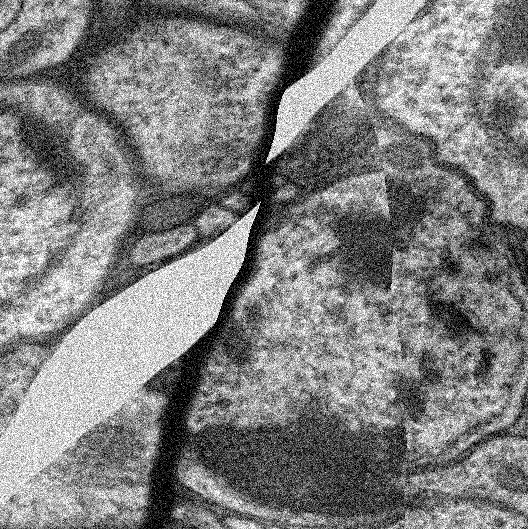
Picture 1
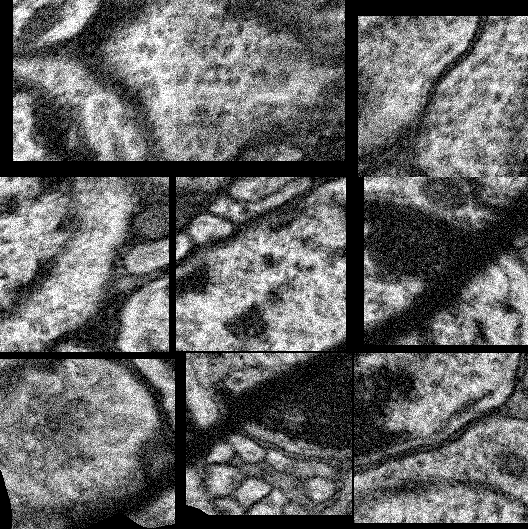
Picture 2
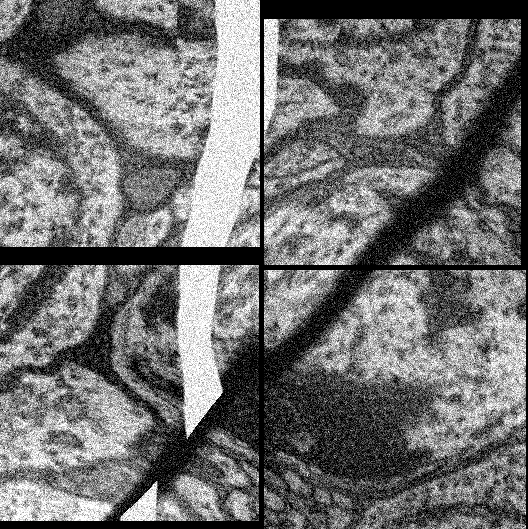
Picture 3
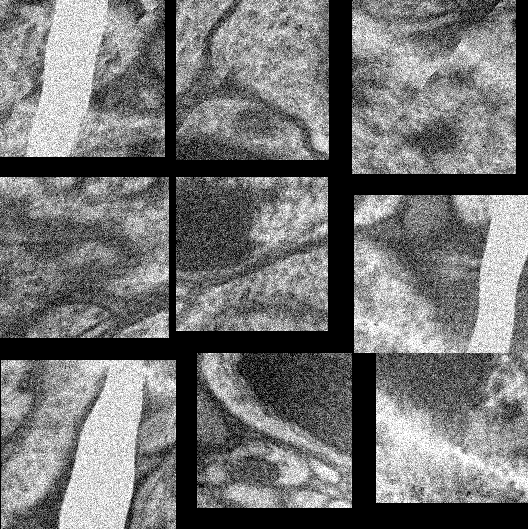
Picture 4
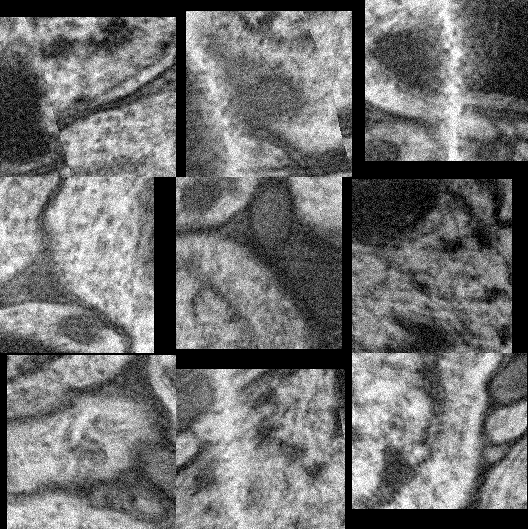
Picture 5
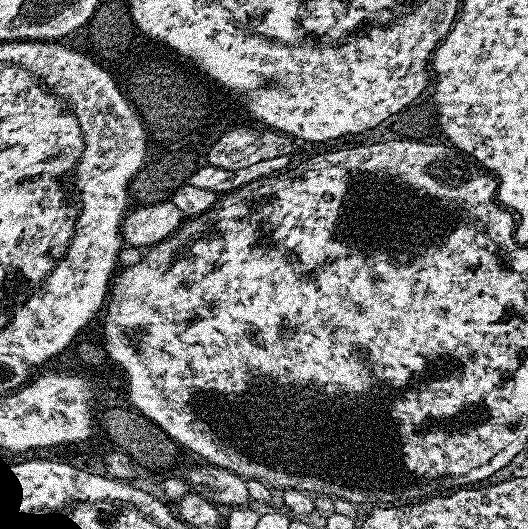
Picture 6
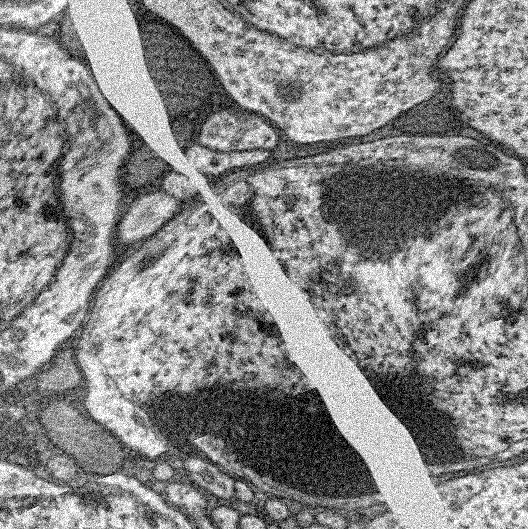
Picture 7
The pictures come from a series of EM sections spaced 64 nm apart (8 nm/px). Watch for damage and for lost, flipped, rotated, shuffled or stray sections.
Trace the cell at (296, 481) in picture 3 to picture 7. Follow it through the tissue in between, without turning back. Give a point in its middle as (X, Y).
(276, 510)

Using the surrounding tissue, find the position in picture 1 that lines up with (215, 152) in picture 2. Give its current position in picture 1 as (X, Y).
(229, 168)

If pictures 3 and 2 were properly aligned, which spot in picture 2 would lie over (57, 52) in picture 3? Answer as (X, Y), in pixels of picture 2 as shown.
(130, 35)

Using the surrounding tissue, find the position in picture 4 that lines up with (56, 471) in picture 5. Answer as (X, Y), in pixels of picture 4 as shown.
(14, 93)

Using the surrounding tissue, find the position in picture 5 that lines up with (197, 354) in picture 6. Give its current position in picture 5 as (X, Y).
(384, 0)

